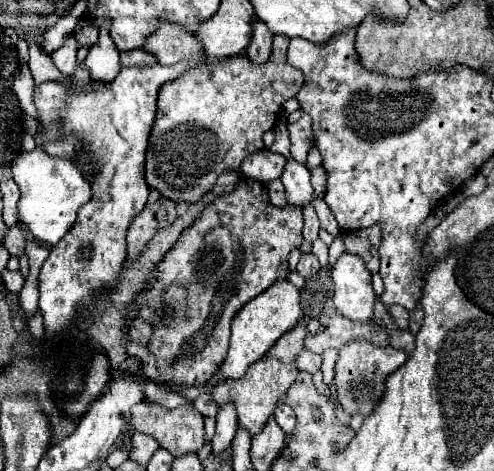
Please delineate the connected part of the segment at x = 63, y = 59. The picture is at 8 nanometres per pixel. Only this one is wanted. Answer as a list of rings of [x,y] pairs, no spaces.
[[[70,35],[70,37],[64,41],[64,45],[50,55],[52,61],[54,61],[54,65],[58,67],[58,71],[60,71],[62,75],[72,75],[72,71],[74,71],[74,67],[76,67],[76,51],[78,51],[76,39]]]

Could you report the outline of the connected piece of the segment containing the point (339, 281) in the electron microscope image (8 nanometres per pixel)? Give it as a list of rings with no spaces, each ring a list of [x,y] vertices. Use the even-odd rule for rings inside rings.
[[[342,253],[332,265],[332,281],[336,309],[352,321],[372,321],[376,293],[372,289],[372,275],[364,261],[352,253]]]

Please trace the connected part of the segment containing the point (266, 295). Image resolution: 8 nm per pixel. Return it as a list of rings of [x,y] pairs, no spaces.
[[[278,281],[272,287],[268,287],[264,293],[254,297],[250,303],[242,307],[242,311],[232,321],[232,337],[230,337],[230,349],[228,357],[224,359],[220,371],[226,379],[240,379],[246,369],[258,361],[284,333],[294,329],[298,321],[302,319],[302,307],[300,307],[300,291],[288,281]]]

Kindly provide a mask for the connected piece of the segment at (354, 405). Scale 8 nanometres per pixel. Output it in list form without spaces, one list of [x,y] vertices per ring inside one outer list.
[[[354,339],[340,349],[340,357],[336,361],[336,375],[334,385],[338,391],[338,401],[348,415],[370,415],[376,403],[384,395],[384,383],[390,373],[404,365],[408,355],[394,347],[376,347],[366,339]]]

